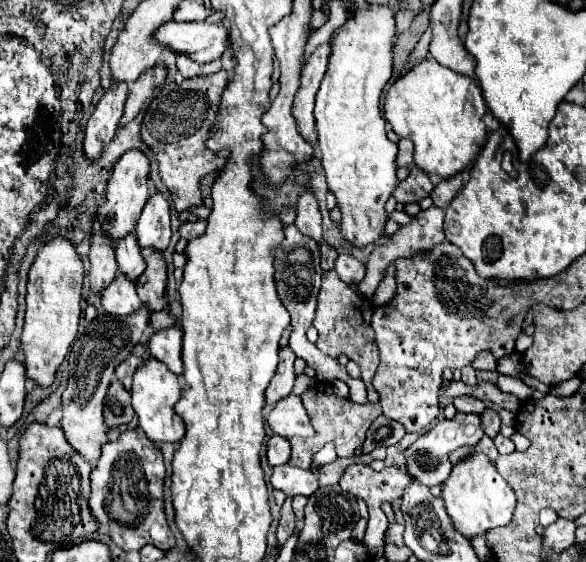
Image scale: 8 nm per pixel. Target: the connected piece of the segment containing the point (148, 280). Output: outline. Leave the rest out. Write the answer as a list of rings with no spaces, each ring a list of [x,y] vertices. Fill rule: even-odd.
[[[143,249],[143,259],[147,269],[141,279],[137,279],[137,295],[151,311],[161,311],[167,305],[167,265],[163,255],[153,249]]]

